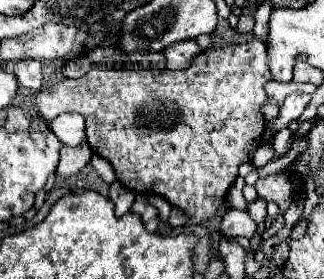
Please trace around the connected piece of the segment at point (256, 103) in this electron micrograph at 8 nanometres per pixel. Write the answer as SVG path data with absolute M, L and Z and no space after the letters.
M252 39L246 43L238 43L238 45L228 45L226 49L218 49L212 47L208 51L202 51L194 57L192 65L182 69L182 71L172 71L172 69L136 69L136 71L128 71L128 69L102 69L102 67L92 67L84 77L80 79L62 79L52 87L46 87L42 91L38 91L34 95L34 105L40 109L40 115L46 121L52 121L54 117L62 115L62 113L80 113L86 119L86 137L88 137L88 145L92 147L92 151L96 155L100 155L102 159L106 159L112 167L114 173L118 177L118 181L122 183L122 187L126 187L128 191L134 191L136 195L160 195L166 201L170 201L172 205L180 207L188 217L188 225L198 225L202 221L212 219L212 215L218 211L218 207L222 205L222 201L228 195L230 185L234 183L234 179L238 177L238 167L242 163L252 161L254 151L260 147L262 143L262 133L264 133L264 115L260 113L260 109L264 107L266 101L266 83L274 81L268 63L266 63L266 45L260 39Z

